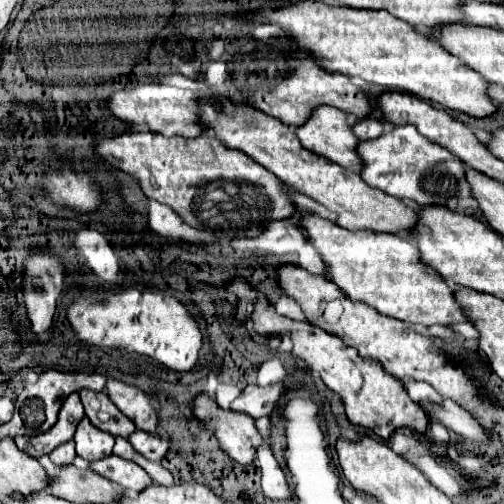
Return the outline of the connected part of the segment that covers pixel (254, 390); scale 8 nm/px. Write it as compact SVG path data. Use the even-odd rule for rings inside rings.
M272 383L268 387L248 385L242 391L242 395L236 401L232 401L230 409L248 413L254 419L264 417L264 415L272 415L278 409L280 399L282 399L282 395L284 395L286 389L288 387L284 383Z

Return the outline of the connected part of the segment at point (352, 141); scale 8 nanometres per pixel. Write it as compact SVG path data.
M320 105L310 113L304 125L296 127L296 135L306 149L312 149L312 153L356 173L360 171L362 163L356 155L358 137L348 127L344 111Z

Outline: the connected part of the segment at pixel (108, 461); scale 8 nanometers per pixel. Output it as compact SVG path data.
M112 455L112 457L104 457L104 461L94 461L88 465L92 471L100 473L102 477L108 477L110 481L122 485L126 491L132 493L138 493L152 483L148 473L144 473L140 465L136 465L134 461L124 461L122 457Z

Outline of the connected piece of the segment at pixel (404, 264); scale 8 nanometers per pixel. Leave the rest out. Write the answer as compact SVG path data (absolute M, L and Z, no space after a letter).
M304 213L300 217L300 227L306 229L308 243L324 259L328 279L334 281L352 301L362 301L384 315L390 315L394 319L408 321L408 323L420 323L426 327L434 325L434 323L450 325L452 321L466 321L460 305L454 301L452 289L438 277L438 273L434 269L430 269L428 265L424 265L420 261L420 253L418 253L416 245L406 235L402 237L402 233L372 233L368 229L348 231L348 229L332 223L330 219L320 217L318 213Z

